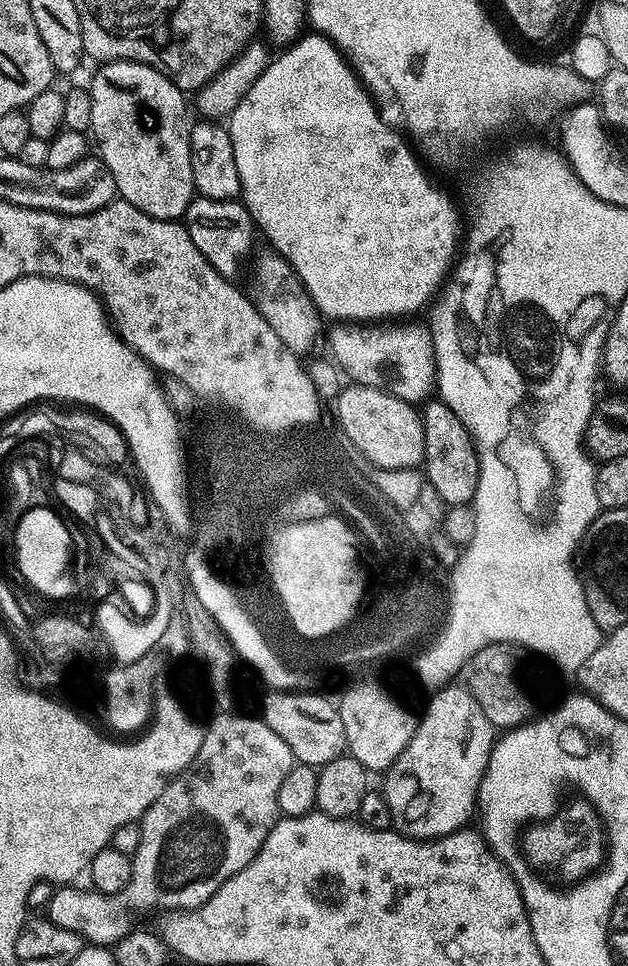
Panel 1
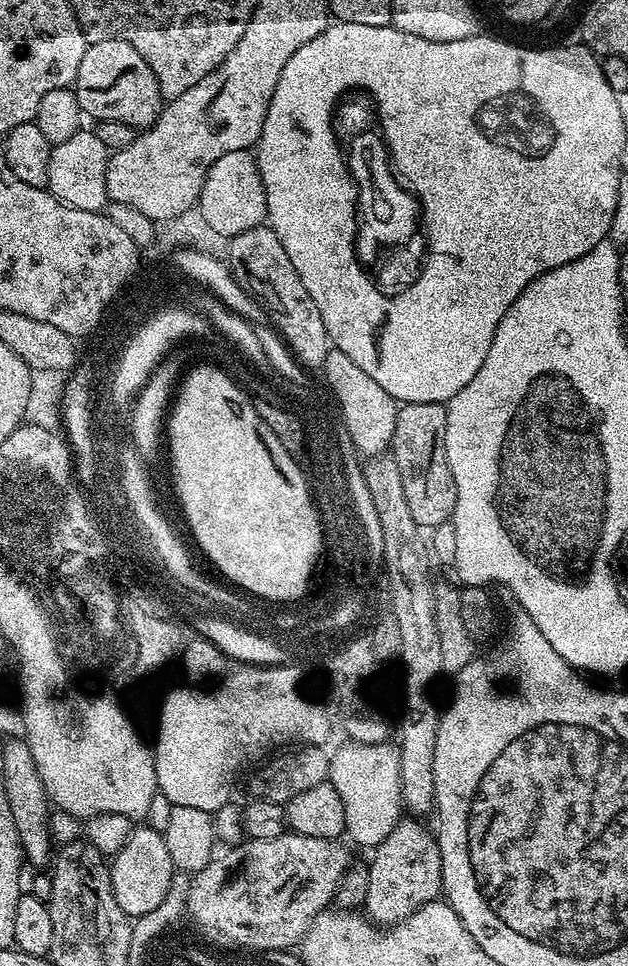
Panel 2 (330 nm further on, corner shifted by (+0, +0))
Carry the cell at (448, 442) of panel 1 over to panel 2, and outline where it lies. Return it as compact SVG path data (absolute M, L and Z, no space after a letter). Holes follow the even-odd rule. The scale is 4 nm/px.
M434 402L401 403L396 409L390 455L398 462L398 474L402 474L406 506L410 506L414 522L424 530L447 525L456 505L456 487L446 458L447 413L444 404Z

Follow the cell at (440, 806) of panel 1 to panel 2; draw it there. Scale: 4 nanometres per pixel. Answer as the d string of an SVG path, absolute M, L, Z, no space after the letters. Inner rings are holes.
M401 818L393 828L393 832L374 848L372 860L368 864L368 885L366 898L362 908L369 920L377 926L391 926L405 920L410 914L418 911L423 904L441 895L444 879L442 878L442 862L440 861L440 845L437 837L432 836L419 824L416 818Z

